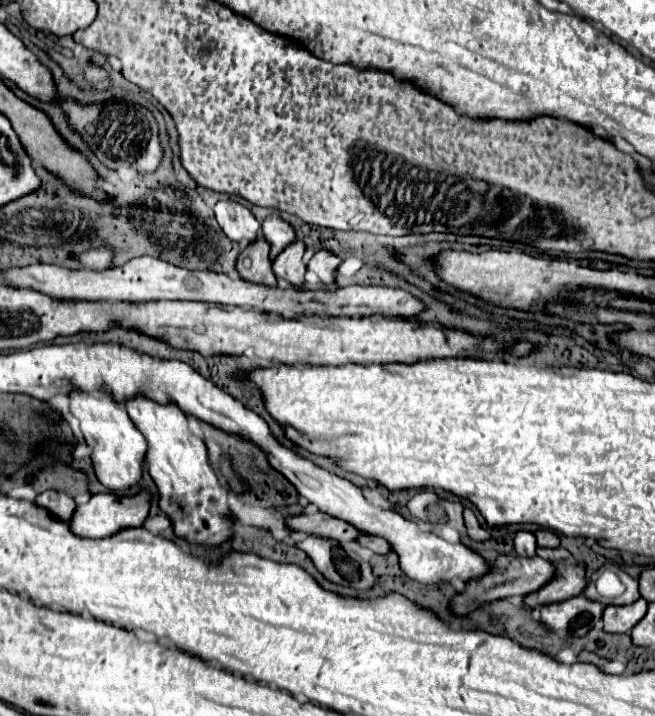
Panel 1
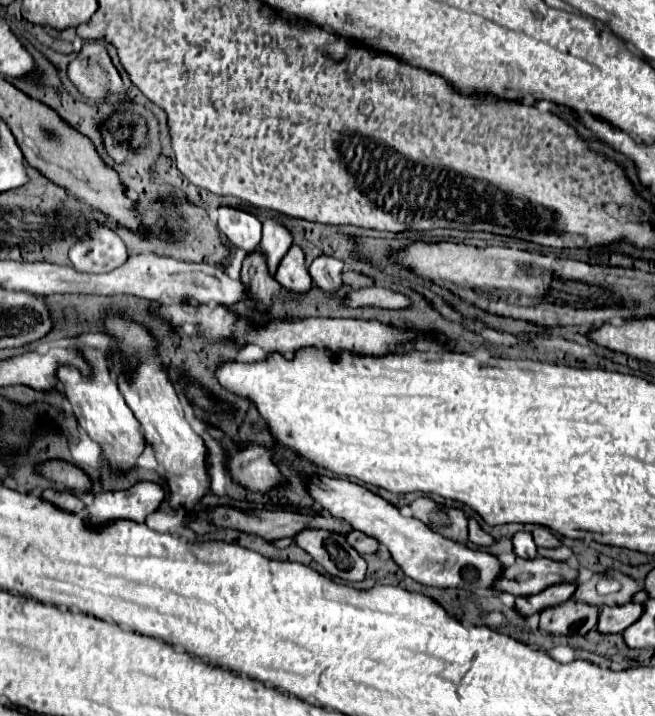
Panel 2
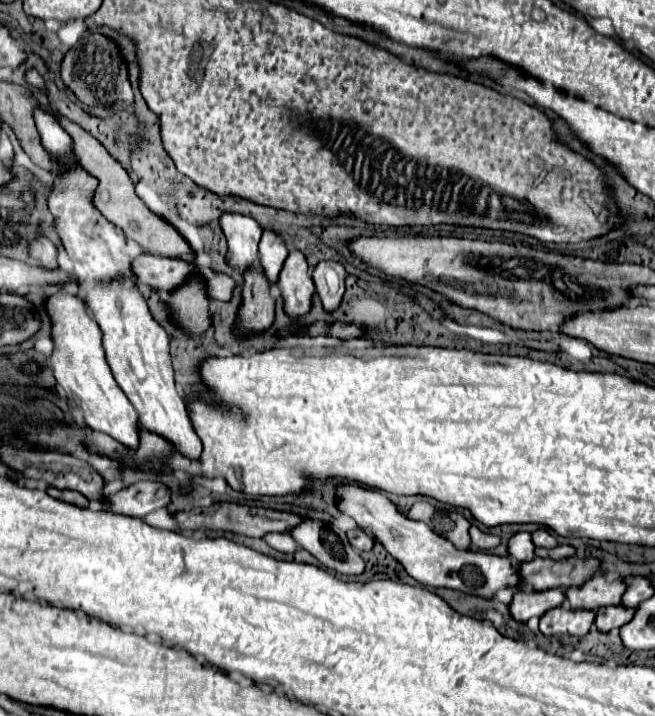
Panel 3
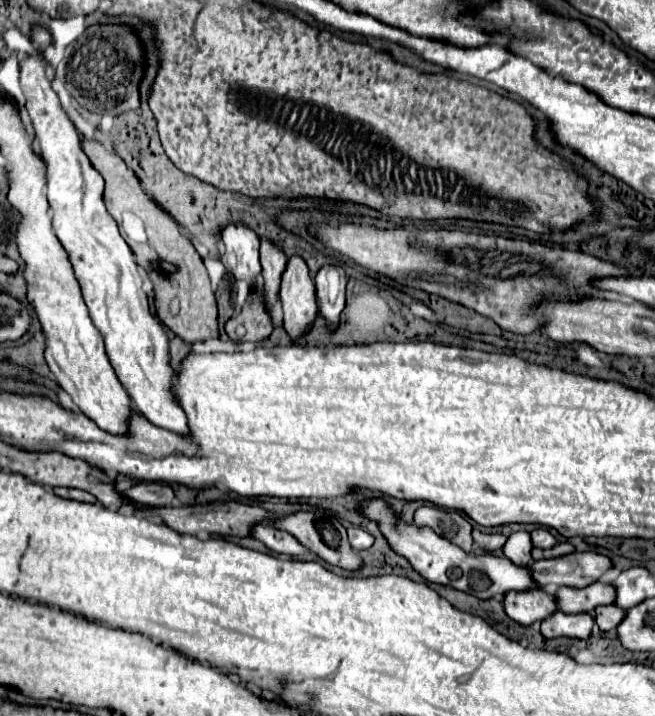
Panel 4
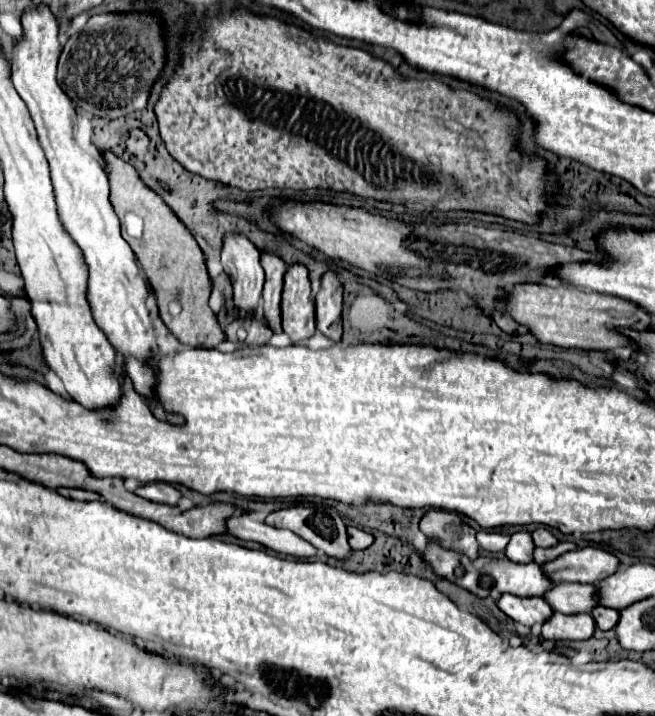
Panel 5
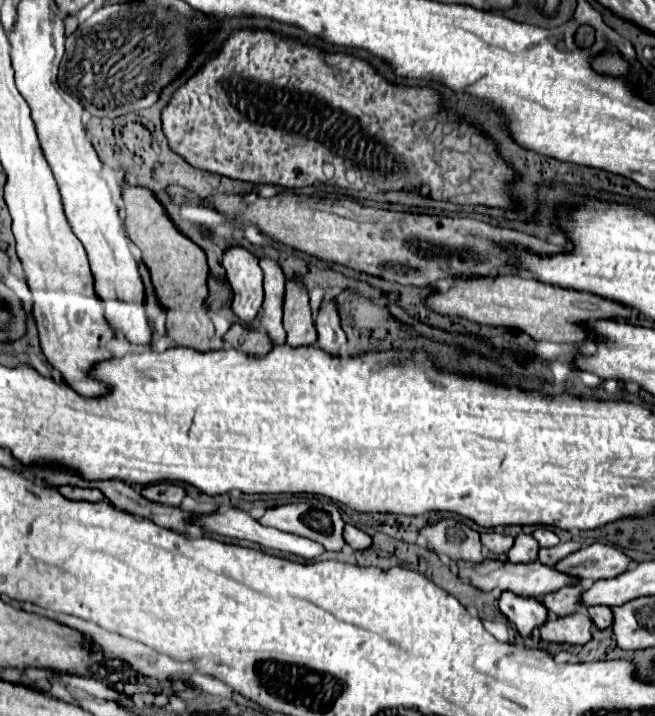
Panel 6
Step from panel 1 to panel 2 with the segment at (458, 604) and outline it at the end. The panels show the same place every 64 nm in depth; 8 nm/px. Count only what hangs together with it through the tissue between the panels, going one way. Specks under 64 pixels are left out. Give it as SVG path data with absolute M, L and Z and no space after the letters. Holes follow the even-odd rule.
M538 556L534 560L516 558L512 566L504 566L504 574L500 582L496 582L496 588L512 592L514 596L526 596L562 582L578 582L578 570L566 562Z

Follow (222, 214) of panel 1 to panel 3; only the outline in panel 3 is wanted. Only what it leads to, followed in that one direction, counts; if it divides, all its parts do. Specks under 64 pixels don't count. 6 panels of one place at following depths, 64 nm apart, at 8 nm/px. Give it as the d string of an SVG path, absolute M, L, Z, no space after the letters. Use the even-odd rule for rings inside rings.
M224 214L220 224L228 242L226 262L232 268L242 270L258 266L258 242L262 234L260 226L242 214Z

